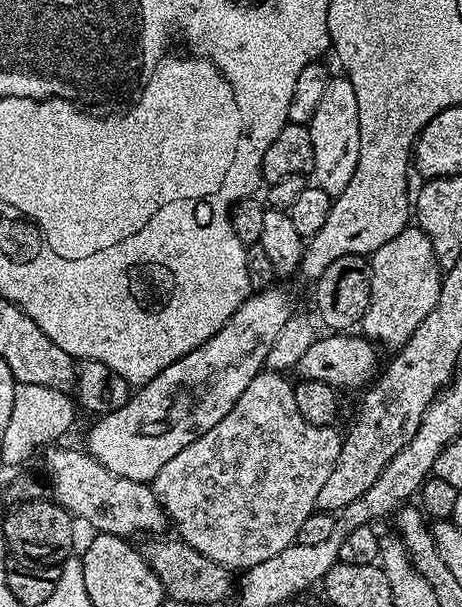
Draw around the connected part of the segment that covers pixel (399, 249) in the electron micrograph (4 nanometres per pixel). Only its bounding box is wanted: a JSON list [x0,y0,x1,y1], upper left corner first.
[362,226,442,350]

